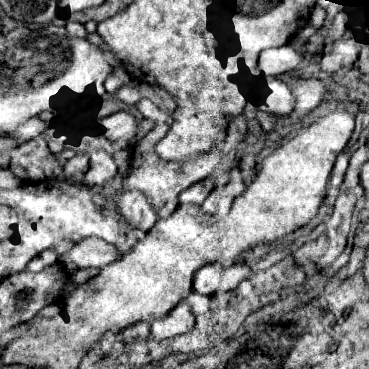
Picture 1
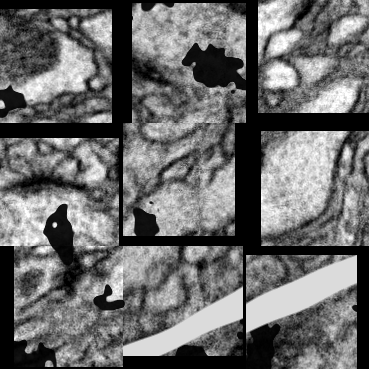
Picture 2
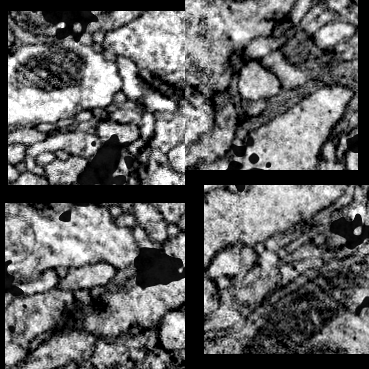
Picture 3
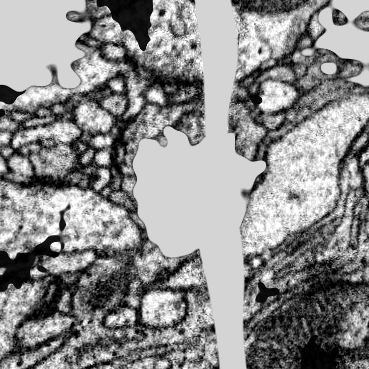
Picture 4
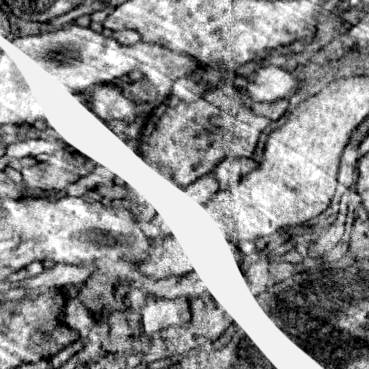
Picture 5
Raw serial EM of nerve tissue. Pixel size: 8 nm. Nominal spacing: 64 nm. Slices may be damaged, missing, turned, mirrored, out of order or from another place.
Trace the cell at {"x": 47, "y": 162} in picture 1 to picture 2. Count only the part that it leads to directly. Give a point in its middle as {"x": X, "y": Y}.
{"x": 26, "y": 151}

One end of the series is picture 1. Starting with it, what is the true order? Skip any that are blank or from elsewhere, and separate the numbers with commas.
1, 2, 3, 4, 5

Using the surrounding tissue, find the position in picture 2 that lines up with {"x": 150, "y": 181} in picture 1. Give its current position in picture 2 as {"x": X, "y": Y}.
{"x": 134, "y": 160}

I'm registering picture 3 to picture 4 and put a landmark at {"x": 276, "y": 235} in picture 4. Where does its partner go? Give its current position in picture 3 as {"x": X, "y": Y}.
{"x": 277, "y": 220}

